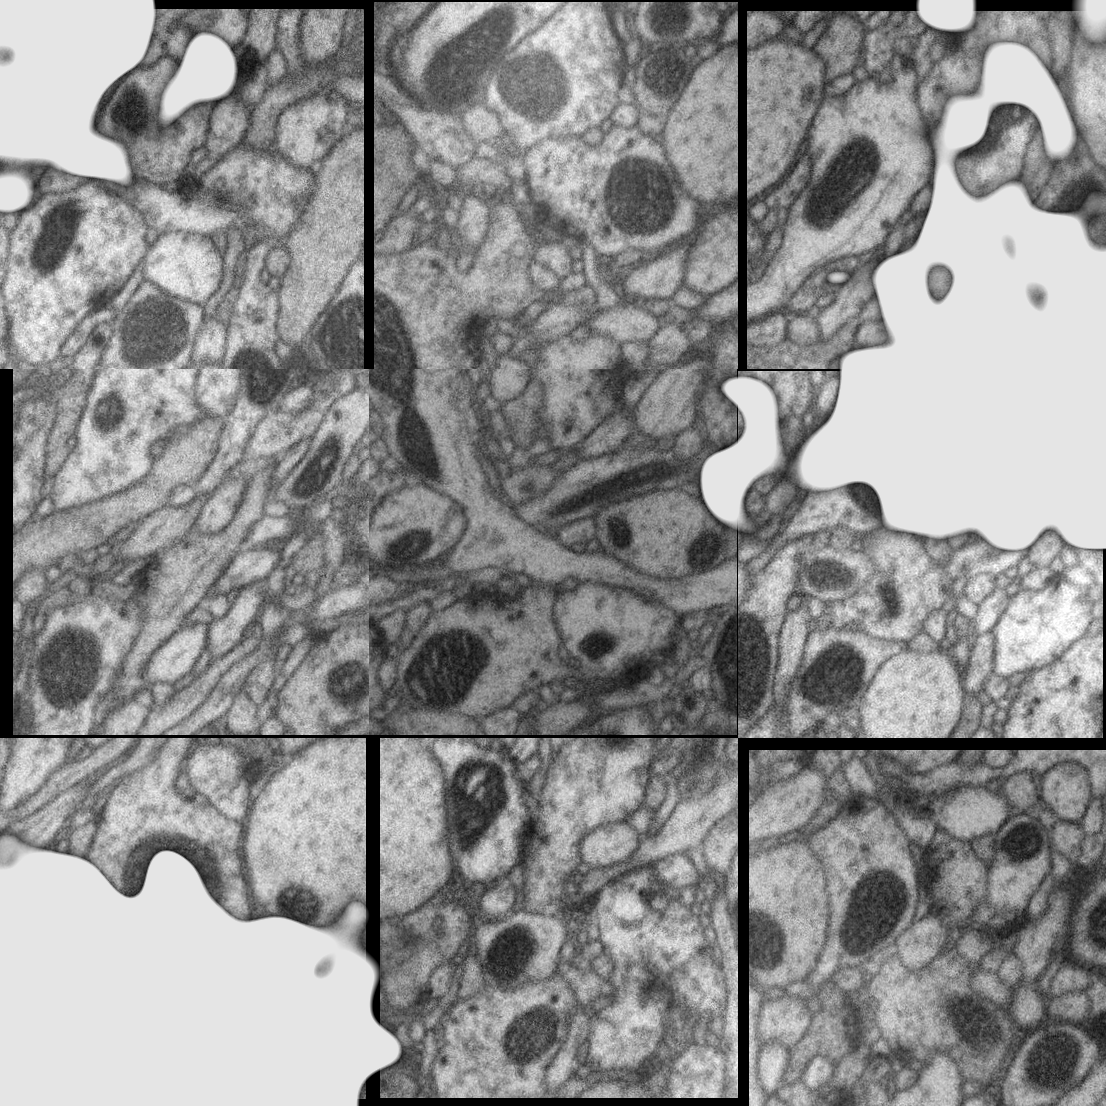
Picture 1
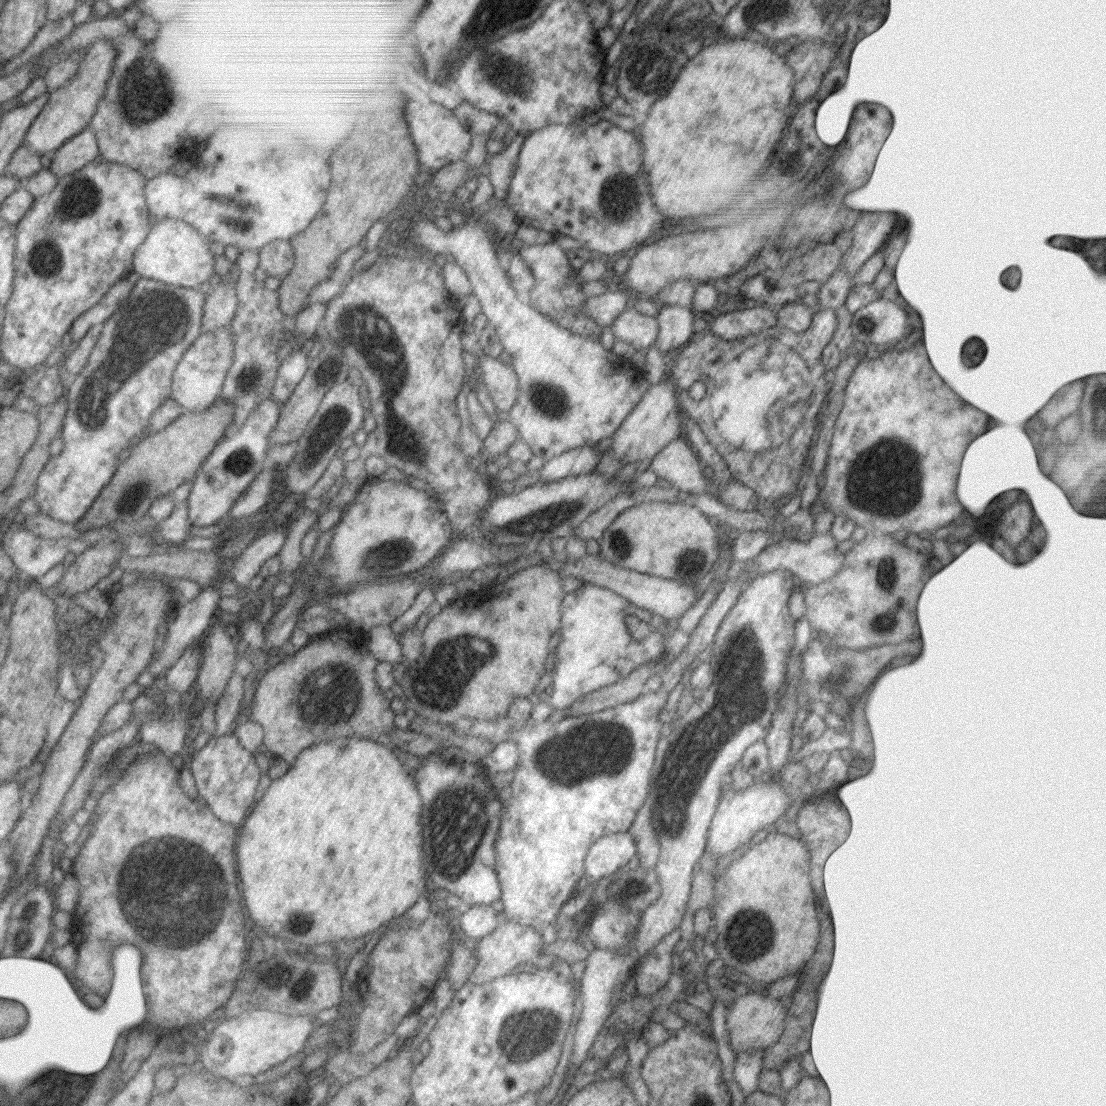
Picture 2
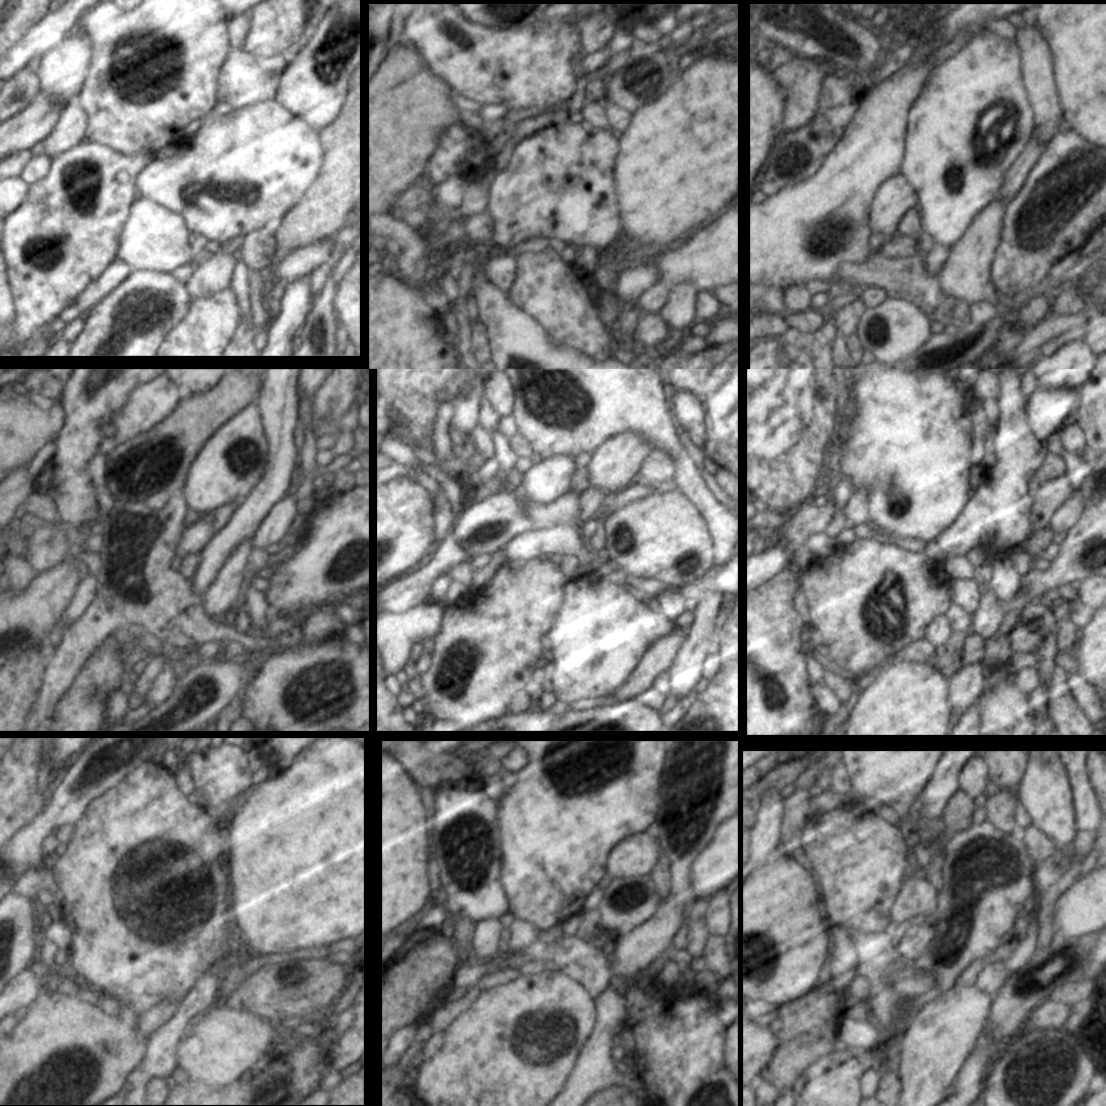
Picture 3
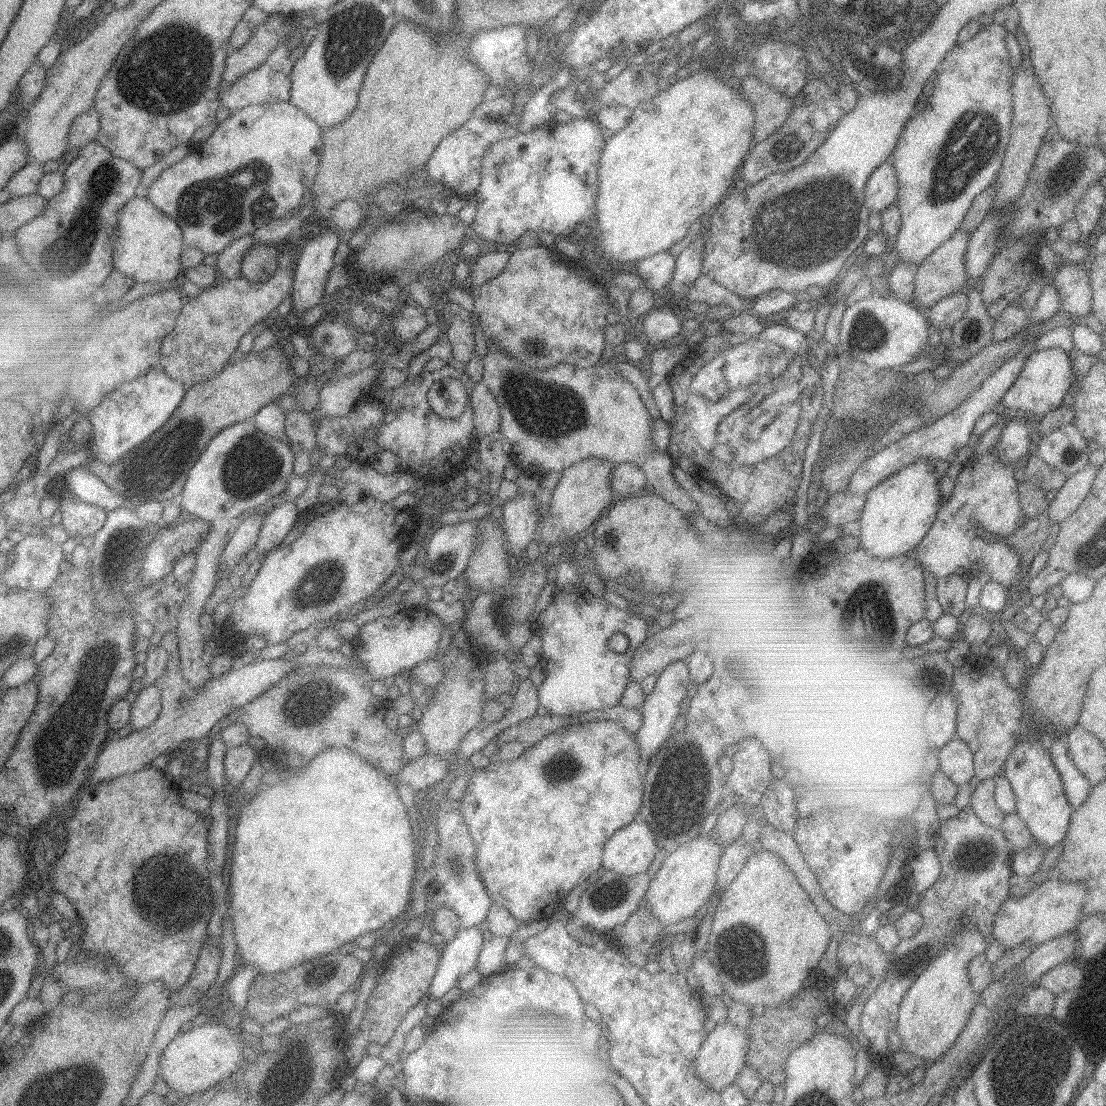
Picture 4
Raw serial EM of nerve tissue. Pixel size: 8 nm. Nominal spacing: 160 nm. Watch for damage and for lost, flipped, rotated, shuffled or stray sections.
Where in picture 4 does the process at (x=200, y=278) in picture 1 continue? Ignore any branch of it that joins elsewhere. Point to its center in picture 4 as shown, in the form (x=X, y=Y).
(x=150, y=246)

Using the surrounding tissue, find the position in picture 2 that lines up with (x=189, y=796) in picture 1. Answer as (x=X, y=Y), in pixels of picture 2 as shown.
(x=192, y=803)

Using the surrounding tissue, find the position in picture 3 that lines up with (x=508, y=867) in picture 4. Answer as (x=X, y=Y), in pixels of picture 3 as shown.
(x=521, y=870)

